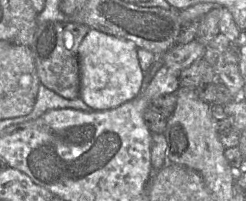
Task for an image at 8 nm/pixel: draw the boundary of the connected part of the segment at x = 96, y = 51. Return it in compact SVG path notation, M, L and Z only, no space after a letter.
M90 28L78 49L80 96L93 110L103 111L121 106L140 93L144 79L135 43Z

